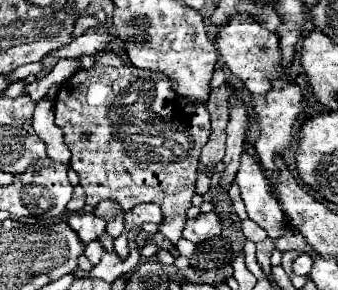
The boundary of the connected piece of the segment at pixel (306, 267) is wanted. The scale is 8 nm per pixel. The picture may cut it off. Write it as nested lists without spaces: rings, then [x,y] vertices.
[[[301,254],[301,256],[293,262],[295,274],[309,274],[311,268],[313,268],[313,258],[307,256],[307,254]]]

